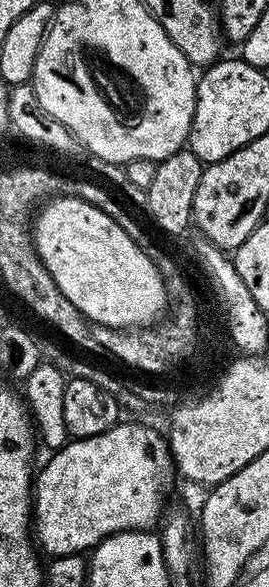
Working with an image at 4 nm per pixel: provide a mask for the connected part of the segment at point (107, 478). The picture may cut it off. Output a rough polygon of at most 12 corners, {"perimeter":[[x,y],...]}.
{"perimeter":[[118,421],[35,478],[49,556],[158,525],[169,444]]}

